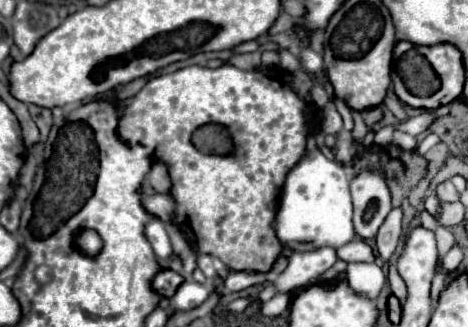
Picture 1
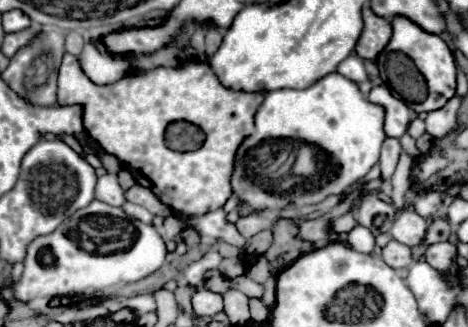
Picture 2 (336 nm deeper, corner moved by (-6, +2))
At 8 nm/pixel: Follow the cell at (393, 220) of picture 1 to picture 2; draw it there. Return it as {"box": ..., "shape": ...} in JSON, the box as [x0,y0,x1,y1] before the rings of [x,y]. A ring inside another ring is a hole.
{"box":[381,138,401,184],"shape":[[[387,138],[383,142],[383,150],[381,150],[381,178],[385,180],[385,184],[391,184],[391,176],[395,172],[395,166],[399,162],[401,156],[401,144],[397,138]]]}

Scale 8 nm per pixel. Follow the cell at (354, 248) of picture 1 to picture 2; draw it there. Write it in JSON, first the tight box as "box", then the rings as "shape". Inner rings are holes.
{"box":[383,240,413,270],"shape":[[[391,240],[385,248],[383,248],[383,260],[395,268],[395,270],[401,270],[401,268],[409,268],[413,264],[413,256],[411,256],[411,248],[397,242],[397,240]]]}

